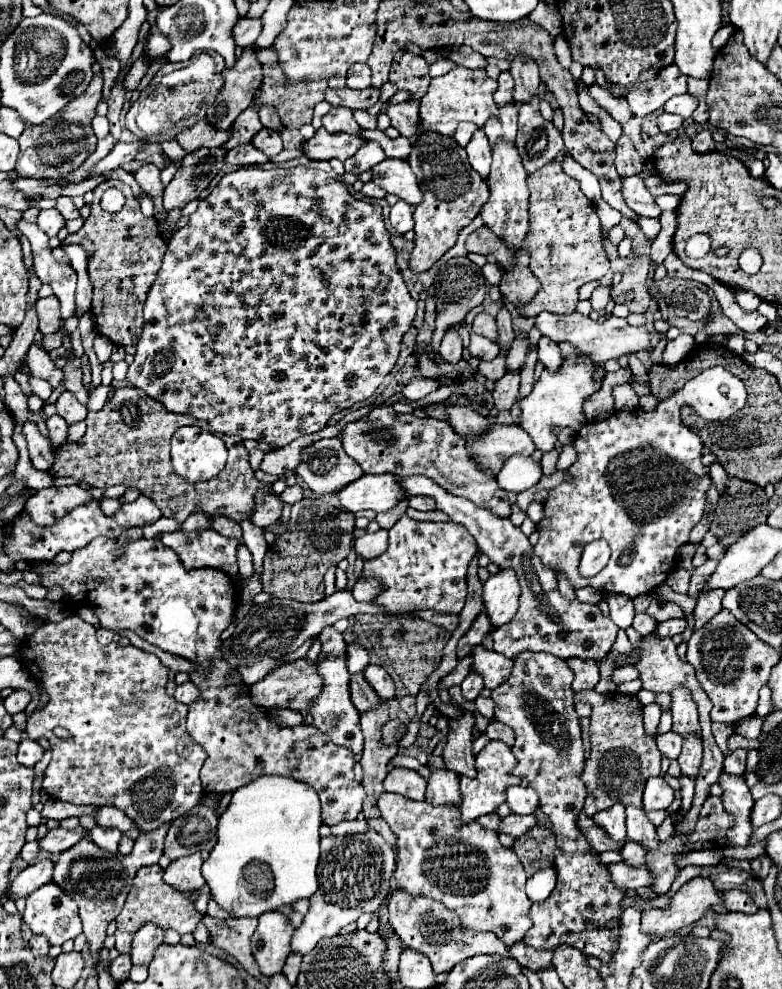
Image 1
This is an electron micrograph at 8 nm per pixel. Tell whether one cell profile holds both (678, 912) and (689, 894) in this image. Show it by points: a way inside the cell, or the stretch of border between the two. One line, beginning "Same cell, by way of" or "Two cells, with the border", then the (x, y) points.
Same cell, by way of (684, 904)

